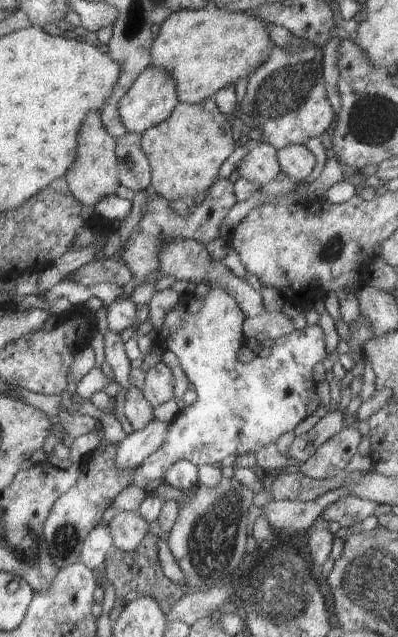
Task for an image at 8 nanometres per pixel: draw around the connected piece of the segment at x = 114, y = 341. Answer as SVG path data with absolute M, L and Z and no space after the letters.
M111 329L105 330L103 335L105 339L105 368L110 376L115 378L128 391L128 387L131 386L131 361L126 355L121 335Z

